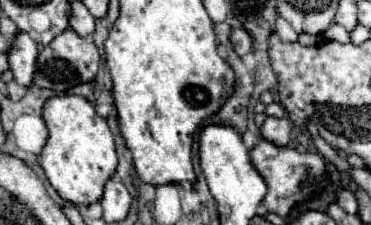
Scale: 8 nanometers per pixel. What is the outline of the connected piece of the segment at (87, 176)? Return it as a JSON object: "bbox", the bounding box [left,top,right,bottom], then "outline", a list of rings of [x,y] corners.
{"bbox":[39,96,117,204],"outline":[[[55,96],[43,106],[43,120],[49,128],[49,140],[39,156],[51,186],[63,200],[73,204],[95,204],[103,198],[103,186],[107,178],[115,174],[117,152],[113,134],[107,122],[97,116],[91,102],[81,96]]]}

